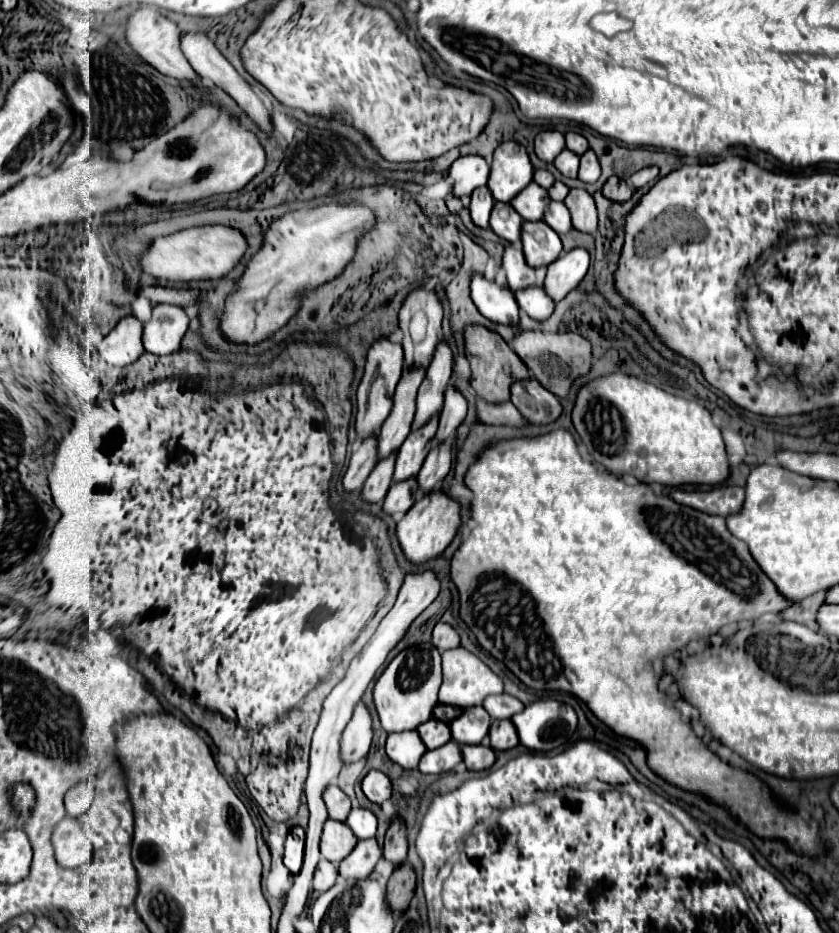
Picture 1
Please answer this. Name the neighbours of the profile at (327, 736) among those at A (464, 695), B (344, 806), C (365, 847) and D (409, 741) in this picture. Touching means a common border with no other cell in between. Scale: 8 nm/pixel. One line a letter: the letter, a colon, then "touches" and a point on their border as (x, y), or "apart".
A: apart
B: touches (324, 802)
C: apart
D: apart

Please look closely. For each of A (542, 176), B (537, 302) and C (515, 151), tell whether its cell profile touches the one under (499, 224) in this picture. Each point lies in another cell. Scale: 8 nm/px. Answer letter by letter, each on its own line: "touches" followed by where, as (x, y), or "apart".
A: apart
B: apart
C: touches (503, 201)

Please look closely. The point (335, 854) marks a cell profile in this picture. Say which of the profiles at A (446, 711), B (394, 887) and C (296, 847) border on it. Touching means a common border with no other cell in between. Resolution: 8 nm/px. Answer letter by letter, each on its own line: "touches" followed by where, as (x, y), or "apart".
A: apart
B: apart
C: apart

